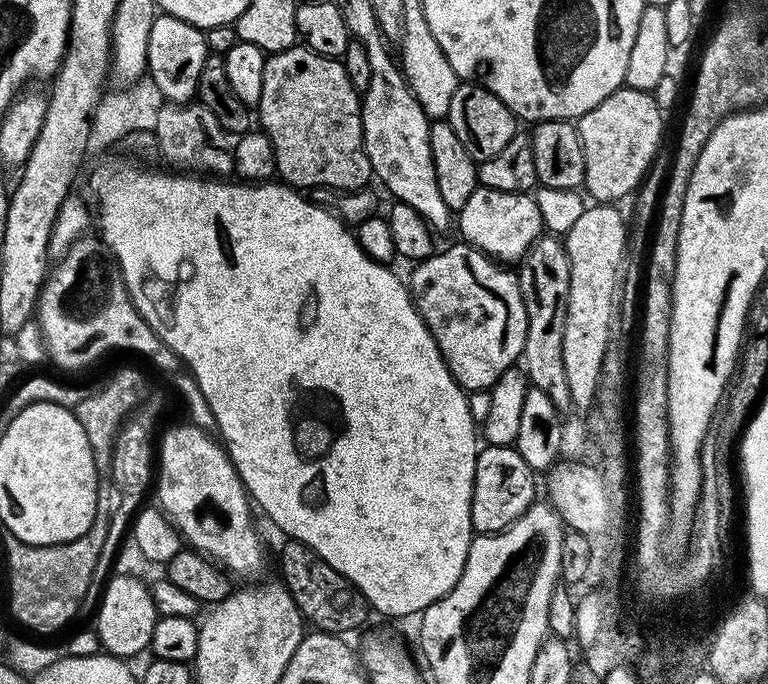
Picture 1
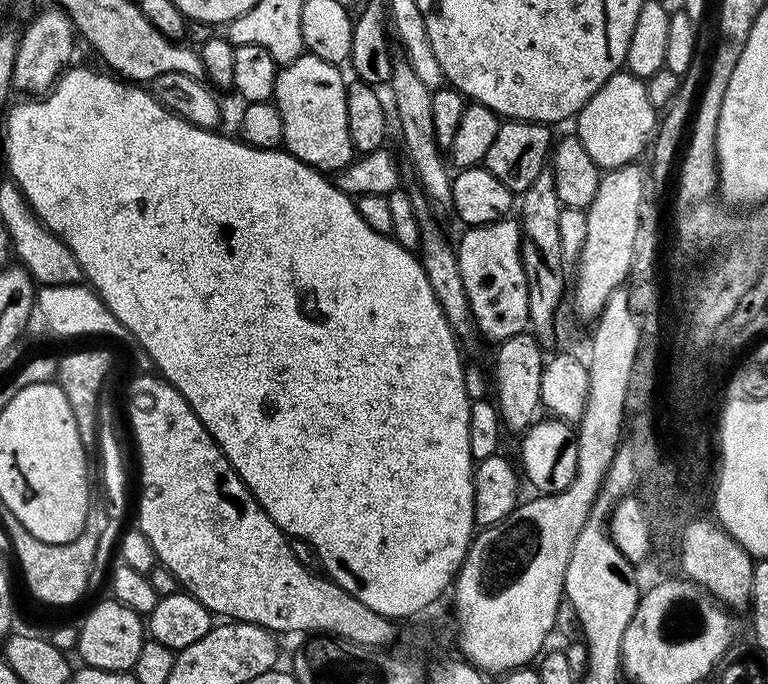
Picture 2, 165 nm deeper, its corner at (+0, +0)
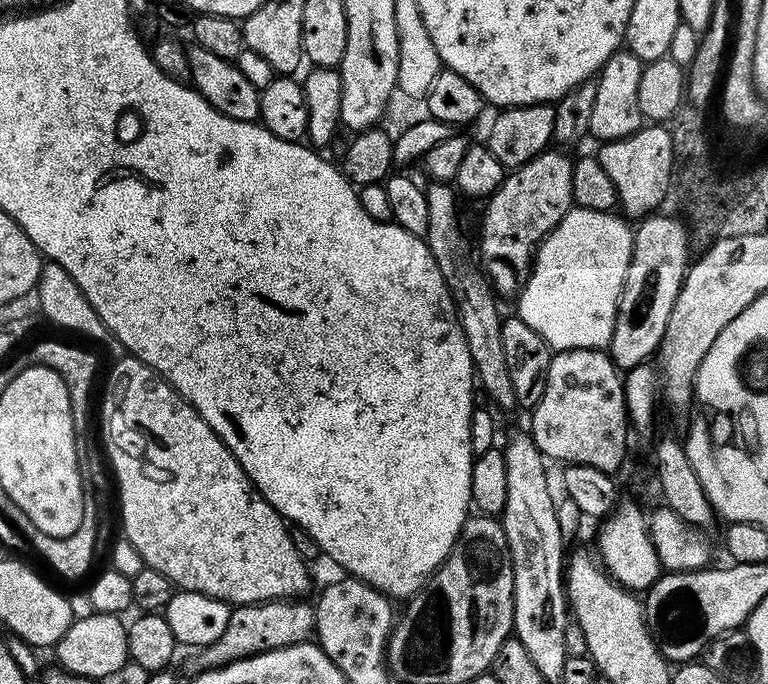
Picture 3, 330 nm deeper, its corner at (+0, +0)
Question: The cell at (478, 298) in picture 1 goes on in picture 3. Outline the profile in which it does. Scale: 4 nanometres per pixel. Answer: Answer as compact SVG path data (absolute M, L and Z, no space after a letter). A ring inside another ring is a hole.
M564 150L552 151L539 152L522 167L511 169L495 192L487 197L485 204L488 205L484 208L484 221L480 224L480 257L478 260L482 265L484 275L488 277L493 289L501 297L515 297L524 289L528 275L532 273L536 249L540 247L543 240L548 239L550 233L558 226L558 222L562 222L564 215L574 206L572 202L573 157L568 157L564 153L567 151Z

